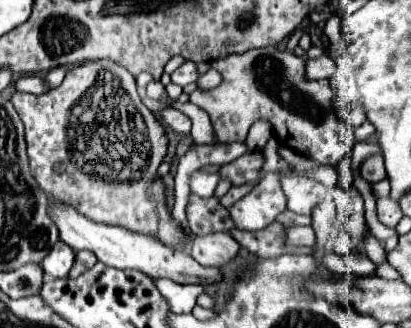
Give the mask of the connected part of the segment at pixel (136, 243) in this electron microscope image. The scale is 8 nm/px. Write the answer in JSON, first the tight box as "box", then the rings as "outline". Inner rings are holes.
{"box":[48,203,224,285],"outline":[[[48,203],[48,213],[56,221],[56,227],[60,231],[60,239],[68,243],[74,251],[88,249],[94,255],[98,255],[98,261],[118,267],[118,269],[138,269],[154,279],[172,279],[176,283],[198,283],[198,285],[214,285],[224,279],[220,269],[202,267],[188,251],[174,251],[166,245],[162,245],[158,239],[140,235],[140,233],[128,233],[126,229],[112,227],[112,225],[100,225],[94,221],[88,221],[86,217],[80,217],[72,207],[60,205],[60,203]]]}

